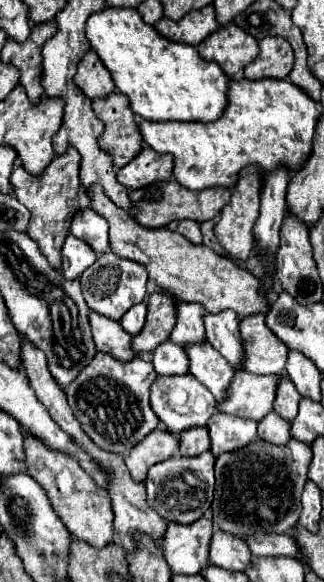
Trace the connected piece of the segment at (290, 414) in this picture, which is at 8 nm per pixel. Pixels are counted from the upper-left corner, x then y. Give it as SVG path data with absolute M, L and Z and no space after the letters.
M286 374L280 376L280 386L276 388L276 400L274 400L274 410L286 418L288 422L292 422L296 418L298 412L298 404L300 404L300 394L296 392L296 386L292 384L292 380L288 380Z

